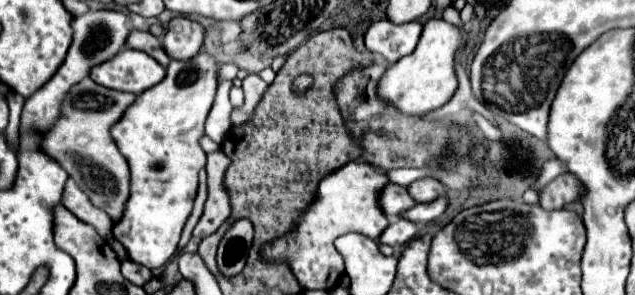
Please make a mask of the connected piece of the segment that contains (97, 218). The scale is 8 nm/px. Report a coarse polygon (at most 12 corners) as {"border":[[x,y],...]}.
{"border":[[71,178],[63,206],[91,224],[101,238],[111,238],[113,220],[87,200]]}

